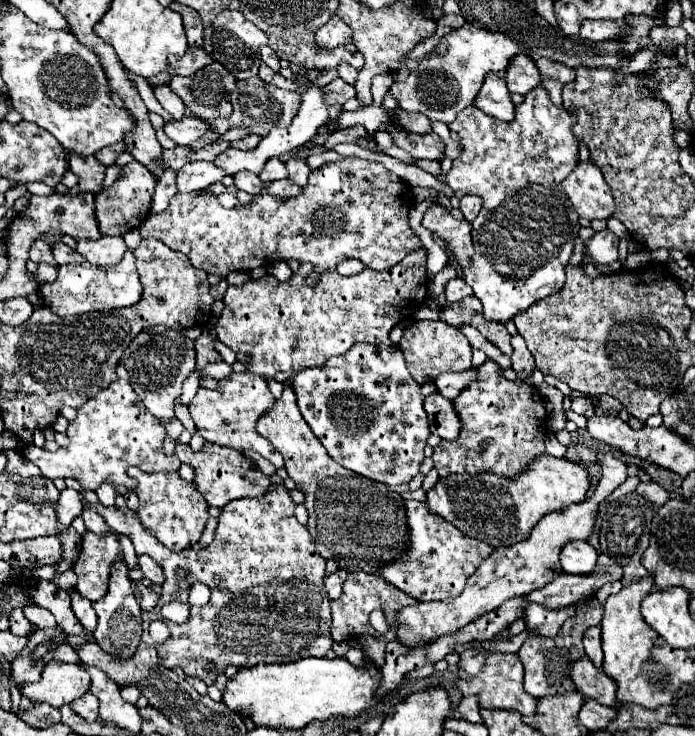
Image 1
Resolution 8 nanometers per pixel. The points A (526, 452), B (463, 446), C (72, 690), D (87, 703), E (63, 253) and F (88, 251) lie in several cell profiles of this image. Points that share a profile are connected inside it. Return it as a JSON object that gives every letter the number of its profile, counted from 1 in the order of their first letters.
{"A":1,"B":1,"C":2,"D":3,"E":4,"F":5}

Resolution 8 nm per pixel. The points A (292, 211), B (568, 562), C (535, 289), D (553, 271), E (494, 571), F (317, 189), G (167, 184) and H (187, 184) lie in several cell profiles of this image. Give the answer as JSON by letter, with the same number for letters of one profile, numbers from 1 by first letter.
{"A":1,"B":2,"C":3,"D":3,"E":4,"F":1,"G":5,"H":6}

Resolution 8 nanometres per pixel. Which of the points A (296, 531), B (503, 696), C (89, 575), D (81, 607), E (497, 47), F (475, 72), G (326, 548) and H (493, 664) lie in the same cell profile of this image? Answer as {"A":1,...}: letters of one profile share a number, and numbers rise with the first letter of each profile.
{"A":1,"B":2,"C":3,"D":4,"E":5,"F":5,"G":6,"H":2}

